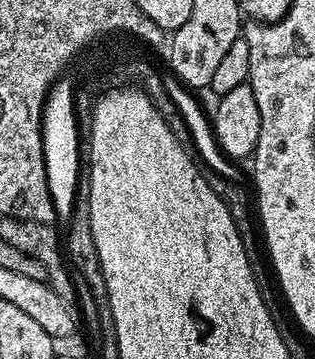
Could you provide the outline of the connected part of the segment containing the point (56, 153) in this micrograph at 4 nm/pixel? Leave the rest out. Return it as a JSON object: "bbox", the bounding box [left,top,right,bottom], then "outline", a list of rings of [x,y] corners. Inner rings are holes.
{"bbox":[43,78,82,220],"outline":[[[67,78],[57,79],[44,104],[43,120],[43,156],[46,160],[47,187],[55,206],[57,219],[66,220],[72,215],[76,187],[80,181],[78,172],[82,170],[82,148],[78,146],[80,124],[74,106],[75,83]]]}

